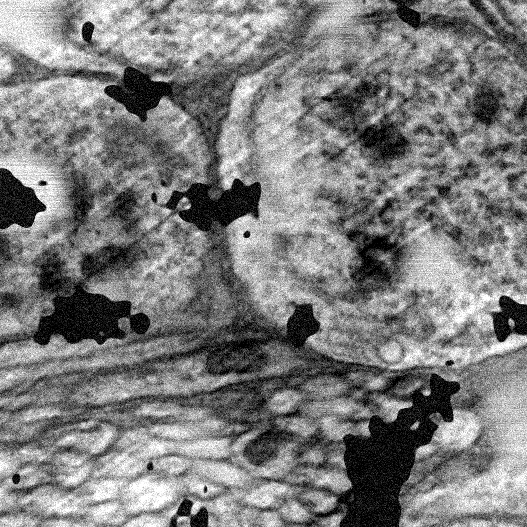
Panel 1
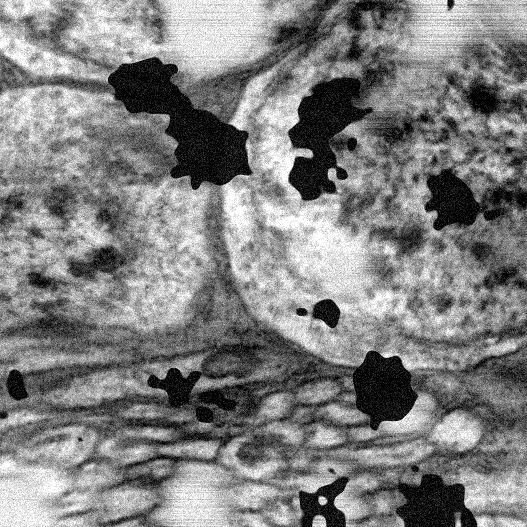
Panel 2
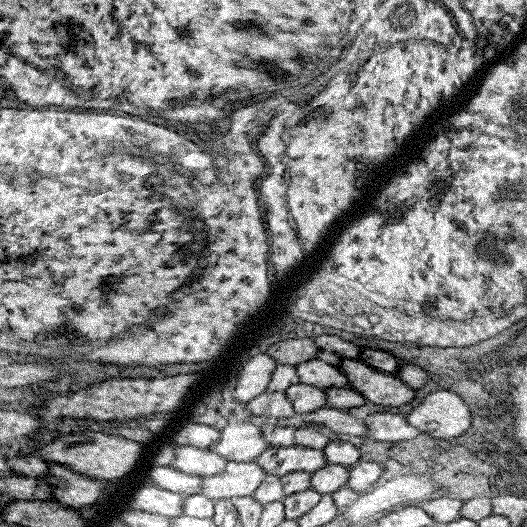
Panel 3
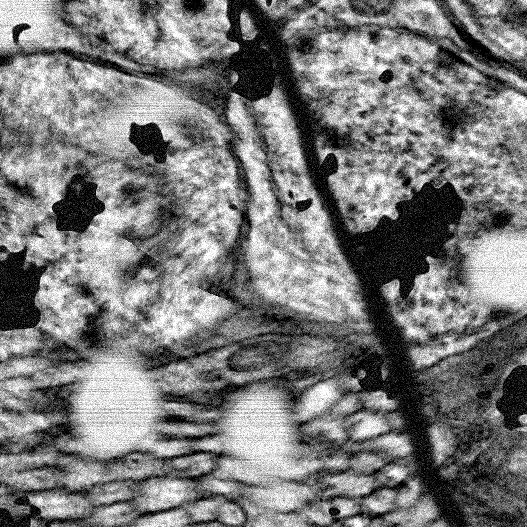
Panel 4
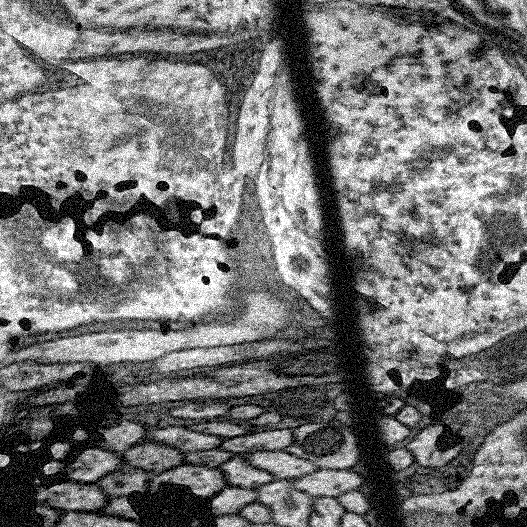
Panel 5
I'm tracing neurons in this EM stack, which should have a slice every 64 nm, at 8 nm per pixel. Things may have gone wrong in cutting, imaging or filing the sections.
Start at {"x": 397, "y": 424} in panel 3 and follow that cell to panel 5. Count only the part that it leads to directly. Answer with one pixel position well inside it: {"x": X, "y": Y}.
{"x": 399, "y": 460}

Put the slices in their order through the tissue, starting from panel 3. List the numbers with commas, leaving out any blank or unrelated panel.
3, 4, 2, 1, 5

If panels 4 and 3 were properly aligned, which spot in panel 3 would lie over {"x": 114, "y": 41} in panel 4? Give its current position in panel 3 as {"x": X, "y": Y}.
{"x": 109, "y": 85}

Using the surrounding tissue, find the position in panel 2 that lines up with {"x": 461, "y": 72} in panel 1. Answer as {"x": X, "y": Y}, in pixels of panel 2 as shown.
{"x": 456, "y": 66}

